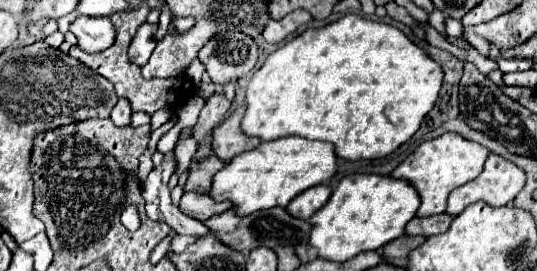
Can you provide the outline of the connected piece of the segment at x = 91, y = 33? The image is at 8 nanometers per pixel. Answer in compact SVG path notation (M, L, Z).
M79 17L73 25L71 31L79 39L79 47L87 53L99 53L111 47L115 41L115 27L109 19L99 19L99 17Z

